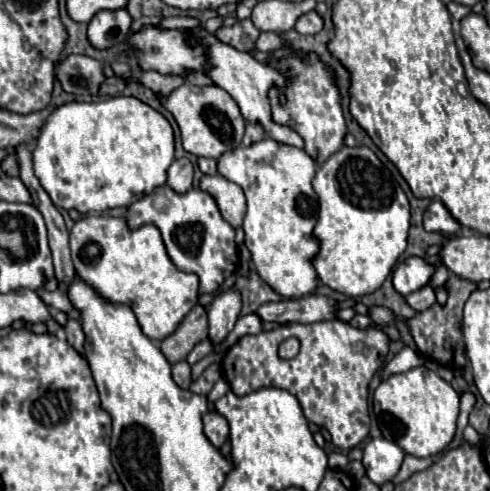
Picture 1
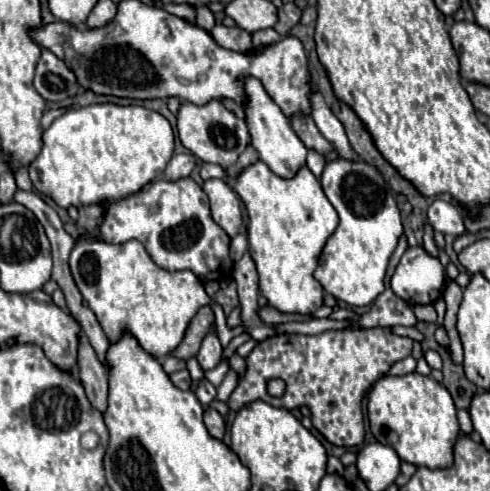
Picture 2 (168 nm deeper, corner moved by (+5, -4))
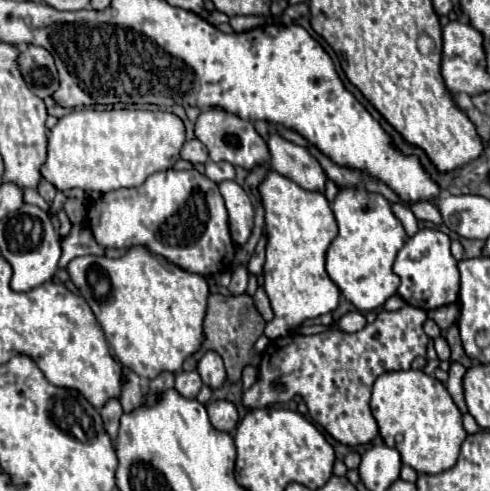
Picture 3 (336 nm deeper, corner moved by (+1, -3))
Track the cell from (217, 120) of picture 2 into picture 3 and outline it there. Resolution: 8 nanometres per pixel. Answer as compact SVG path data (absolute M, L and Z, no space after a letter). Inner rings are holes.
M209 107L209 109L201 111L201 115L195 121L195 137L207 147L209 157L213 161L229 161L231 165L243 167L243 169L253 169L255 165L261 165L261 163L269 161L267 143L255 131L253 123L241 119L239 115L217 109L217 107Z

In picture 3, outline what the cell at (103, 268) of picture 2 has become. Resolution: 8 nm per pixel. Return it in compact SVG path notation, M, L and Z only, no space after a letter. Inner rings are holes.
M135 245L117 259L75 257L67 271L95 313L117 359L139 377L153 379L161 371L179 373L183 361L199 349L209 297L209 283L203 275L167 263L145 245Z

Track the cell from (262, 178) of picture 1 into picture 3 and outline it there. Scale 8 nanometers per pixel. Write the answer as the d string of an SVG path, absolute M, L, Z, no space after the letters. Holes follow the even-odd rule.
M277 171L267 173L259 185L259 193L265 209L267 233L267 261L263 267L263 279L275 313L275 319L267 323L264 335L277 339L287 335L289 329L301 325L305 319L337 309L339 289L325 271L325 253L337 237L337 223L329 201L321 191L301 189Z

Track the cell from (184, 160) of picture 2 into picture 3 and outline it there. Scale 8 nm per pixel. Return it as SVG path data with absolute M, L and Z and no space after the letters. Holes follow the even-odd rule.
M193 139L193 141L187 141L185 145L183 145L183 149L181 149L181 159L185 159L185 161L189 161L189 163L193 163L193 165L197 165L197 163L205 163L207 159L205 159L205 147L197 141L197 139Z

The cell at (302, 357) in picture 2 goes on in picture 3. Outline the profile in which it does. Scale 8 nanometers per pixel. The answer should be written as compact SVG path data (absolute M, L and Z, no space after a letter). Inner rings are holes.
M403 305L399 311L391 311L391 313L381 311L377 319L373 323L367 323L359 333L343 333L337 329L327 329L317 335L289 333L287 337L279 337L271 341L269 347L263 351L261 363L259 363L259 377L255 385L243 393L243 407L245 409L269 407L273 403L291 401L293 395L301 395L303 401L307 403L311 419L319 423L333 439L349 447L365 445L373 441L373 437L377 435L377 423L369 409L371 387L379 375L387 371L409 369L415 357L425 355L427 341L429 341L429 337L423 331L425 319L427 319L427 313L423 309Z

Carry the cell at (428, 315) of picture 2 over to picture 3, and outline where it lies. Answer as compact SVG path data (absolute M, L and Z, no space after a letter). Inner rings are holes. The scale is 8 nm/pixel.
M443 305L443 307L437 307L437 309L431 309L427 313L429 319L433 319L441 329L447 329L455 323L457 319L457 305Z

